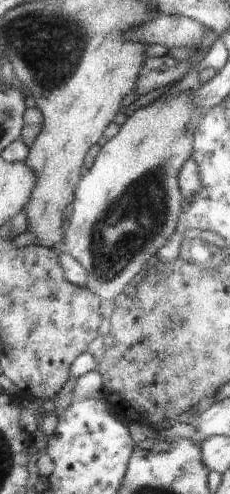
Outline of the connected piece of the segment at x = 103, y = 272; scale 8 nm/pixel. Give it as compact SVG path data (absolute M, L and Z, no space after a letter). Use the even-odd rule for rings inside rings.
M190 90L155 99L149 105L128 114L117 135L107 139L93 164L77 183L75 198L71 203L71 216L65 223L63 249L83 264L87 272L84 287L97 294L101 301L115 299L123 294L123 288L173 236L185 204L177 176L181 166L191 159L195 128L209 110L211 108L193 110Z

